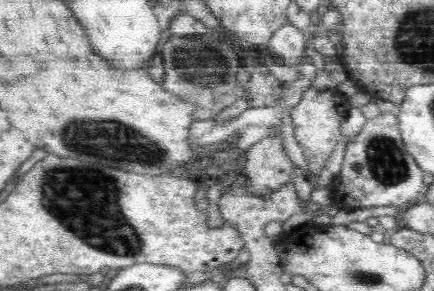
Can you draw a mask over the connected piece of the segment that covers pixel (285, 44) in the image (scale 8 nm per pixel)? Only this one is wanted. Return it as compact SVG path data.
M286 20L276 31L272 32L265 45L267 45L268 51L272 55L283 58L283 64L295 68L305 56L304 46L307 44L308 42L304 40L302 30Z

